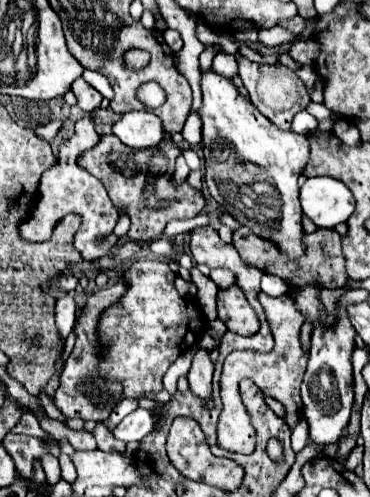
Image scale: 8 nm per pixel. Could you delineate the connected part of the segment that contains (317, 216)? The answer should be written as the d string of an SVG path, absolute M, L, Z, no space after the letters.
M310 177L300 187L302 211L316 227L334 229L354 213L350 189L334 177Z

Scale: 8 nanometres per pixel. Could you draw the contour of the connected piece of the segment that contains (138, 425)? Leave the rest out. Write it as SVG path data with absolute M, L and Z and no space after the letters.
M136 409L134 413L130 413L128 417L124 417L110 433L124 441L124 443L130 443L130 441L140 441L144 439L144 435L148 435L148 431L154 427L152 423L152 413L148 409Z

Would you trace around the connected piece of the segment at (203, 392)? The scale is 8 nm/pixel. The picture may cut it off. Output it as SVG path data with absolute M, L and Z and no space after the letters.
M198 349L192 359L192 367L188 371L188 383L192 393L200 395L208 407L212 407L212 401L208 399L208 395L212 393L212 371L214 363L210 359L210 353L206 349Z

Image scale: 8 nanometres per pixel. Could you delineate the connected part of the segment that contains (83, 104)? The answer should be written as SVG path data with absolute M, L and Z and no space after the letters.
M78 77L78 79L72 83L72 93L74 93L76 99L78 99L78 107L80 107L82 111L86 111L86 113L96 111L96 109L100 107L100 103L102 103L102 95L100 95L94 87L90 87L82 77Z

